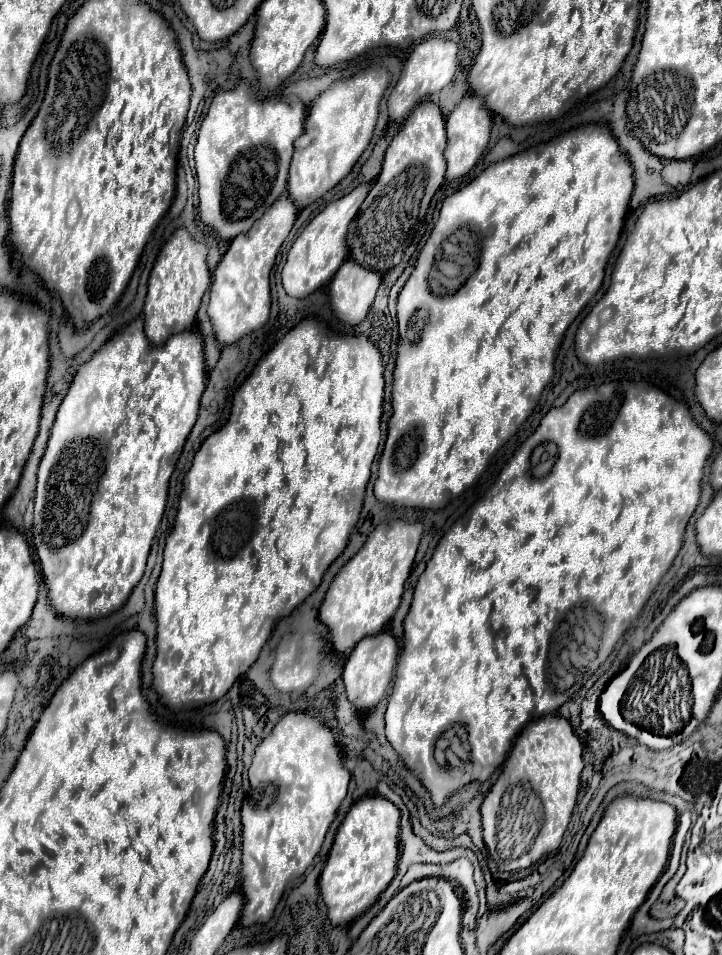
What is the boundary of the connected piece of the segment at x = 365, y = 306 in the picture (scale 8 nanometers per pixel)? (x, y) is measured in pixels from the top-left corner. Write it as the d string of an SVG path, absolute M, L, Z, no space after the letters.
M346 260L330 282L330 306L334 314L346 324L360 324L374 302L380 282L382 272L372 272L360 268L354 260Z

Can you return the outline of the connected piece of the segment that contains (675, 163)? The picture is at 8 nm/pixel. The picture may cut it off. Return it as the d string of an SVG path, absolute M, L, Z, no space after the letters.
M672 160L666 164L662 176L668 186L682 188L690 182L692 170L694 170L694 160Z

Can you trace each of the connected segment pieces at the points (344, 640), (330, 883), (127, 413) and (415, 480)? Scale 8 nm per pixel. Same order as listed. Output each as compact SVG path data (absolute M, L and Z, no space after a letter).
M380 522L358 554L342 566L320 608L320 620L330 628L336 652L348 654L364 636L374 636L384 630L400 604L404 582L410 576L422 532L422 522Z
M364 796L348 810L320 874L320 894L328 906L328 918L334 926L352 924L352 920L362 916L376 902L394 878L400 852L398 820L398 808L382 796Z
M136 318L128 326L124 326L120 332L110 336L100 350L78 368L70 390L66 398L62 400L56 422L52 426L52 434L48 440L48 448L42 456L40 468L38 468L38 484L36 484L36 506L34 506L34 526L32 532L36 534L36 554L40 558L42 574L48 584L48 598L52 608L71 620L90 620L106 616L118 610L134 590L134 586L140 582L148 552L152 546L152 540L156 536L156 530L160 526L160 518L164 514L166 506L166 496L168 496L168 480L174 472L174 466L178 462L178 456L182 452L182 446L190 434L190 430L196 424L198 418L198 408L200 408L200 398L206 388L206 360L204 360L204 342L202 336L196 330L184 330L176 336L170 336L164 346L154 346L148 342L144 336L144 320Z
M587 124L573 128L548 143L541 143L528 150L514 154L502 162L486 168L478 178L474 178L468 186L454 192L442 202L438 222L418 254L416 266L408 282L404 284L398 296L398 358L394 368L394 390L392 390L392 418L388 422L388 438L380 458L378 478L374 484L374 496L380 502L410 506L410 508L432 508L438 510L446 506L446 502L458 494L462 494L486 468L492 454L502 448L508 438L512 438L518 428L532 414L534 406L540 400L542 390L550 384L554 374L554 354L560 346L560 340L566 328L574 322L574 318L582 312L582 308L594 298L604 280L604 268L614 250L622 226L624 216L630 204L630 196L634 190L632 166L626 154L618 148L618 142L612 138L610 130L601 124Z

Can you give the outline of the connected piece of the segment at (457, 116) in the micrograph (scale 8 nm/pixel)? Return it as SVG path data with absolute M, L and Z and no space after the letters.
M466 94L462 102L446 118L446 134L448 134L446 180L456 180L470 172L470 168L478 162L478 158L484 154L488 146L490 128L492 128L492 118L490 118L490 112L484 108L484 100L480 100L480 96L476 94Z

